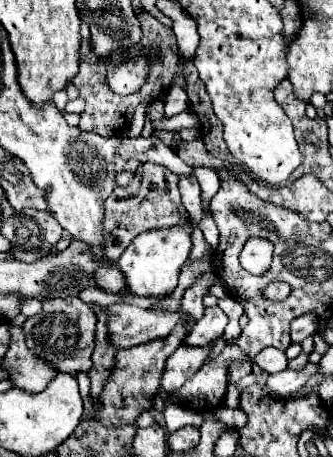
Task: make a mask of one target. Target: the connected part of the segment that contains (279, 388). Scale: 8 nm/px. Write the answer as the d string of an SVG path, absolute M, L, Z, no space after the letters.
M306 365L302 371L292 371L292 369L286 369L282 373L272 373L268 375L266 379L266 389L272 393L272 395L280 395L280 397L286 397L298 389L302 389L308 381L308 377L312 373L316 373L316 365Z

